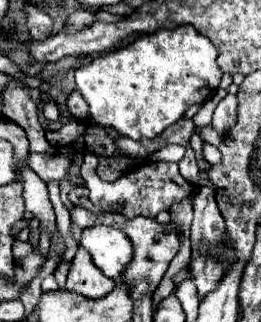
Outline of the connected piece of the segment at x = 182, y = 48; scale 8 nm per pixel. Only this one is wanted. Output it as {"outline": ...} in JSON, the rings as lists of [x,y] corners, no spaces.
{"outline":[[[179,25],[99,55],[75,71],[75,83],[97,125],[113,127],[131,139],[153,139],[177,123],[191,105],[203,103],[217,89],[221,71],[215,59],[217,49],[205,35],[197,33],[193,25]]]}

